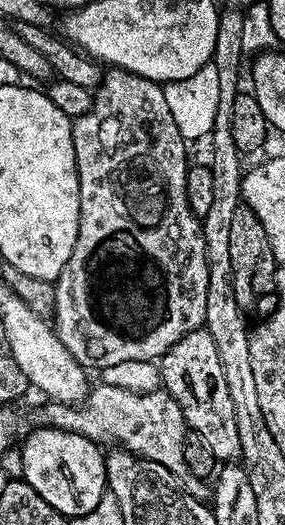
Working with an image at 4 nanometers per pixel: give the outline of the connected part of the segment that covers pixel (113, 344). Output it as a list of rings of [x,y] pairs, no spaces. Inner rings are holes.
[[[111,67],[102,77],[101,91],[110,92],[107,96],[99,95],[90,112],[73,121],[74,153],[78,167],[78,193],[80,194],[80,218],[76,246],[72,246],[72,254],[60,270],[57,280],[53,281],[56,294],[56,306],[52,317],[54,333],[64,342],[68,354],[76,358],[76,362],[87,370],[101,370],[104,367],[119,365],[122,362],[140,362],[141,360],[157,361],[184,334],[195,332],[206,323],[208,310],[208,258],[206,242],[202,233],[202,221],[198,213],[192,210],[188,190],[186,189],[186,147],[188,141],[181,136],[180,126],[176,126],[176,118],[172,118],[172,110],[168,110],[168,98],[165,87],[159,81],[149,80],[123,68]]]

